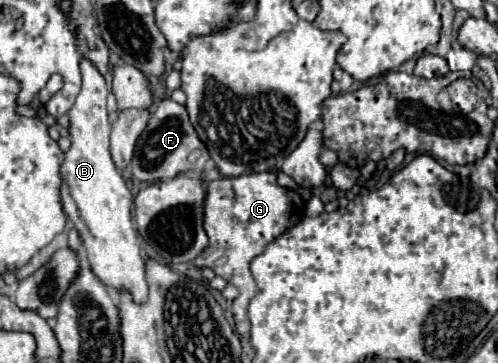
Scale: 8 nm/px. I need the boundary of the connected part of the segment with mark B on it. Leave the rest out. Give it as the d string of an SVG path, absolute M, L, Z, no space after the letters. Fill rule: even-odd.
M82 60L80 68L82 90L68 112L72 146L62 164L64 212L84 240L92 272L114 290L128 290L136 302L144 302L148 298L148 284L144 276L144 258L140 256L132 224L132 194L110 156L110 122L106 112L108 88L92 62Z

